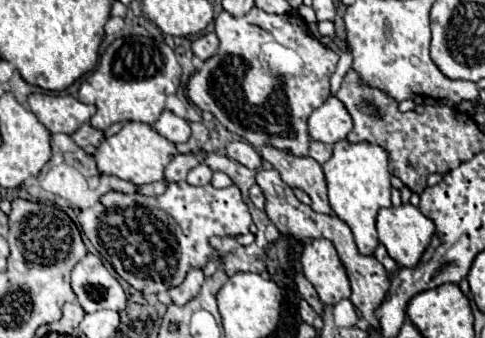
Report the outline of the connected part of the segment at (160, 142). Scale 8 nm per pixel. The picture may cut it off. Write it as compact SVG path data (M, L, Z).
M128 122L122 126L122 130L110 138L106 138L96 148L96 164L102 174L110 174L122 180L128 180L136 186L152 184L164 178L164 168L172 160L172 144L160 136L154 128L150 128L144 122Z

